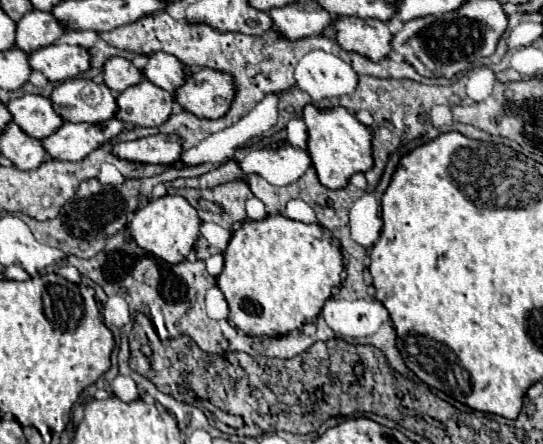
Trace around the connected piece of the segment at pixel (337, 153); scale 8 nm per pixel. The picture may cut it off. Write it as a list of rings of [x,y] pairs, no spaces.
[[[308,104],[304,108],[304,122],[308,126],[308,150],[318,178],[324,186],[332,190],[344,188],[350,182],[352,174],[368,172],[372,168],[372,130],[360,124],[352,112],[342,106],[318,110]]]

